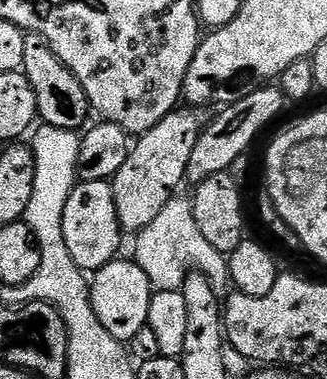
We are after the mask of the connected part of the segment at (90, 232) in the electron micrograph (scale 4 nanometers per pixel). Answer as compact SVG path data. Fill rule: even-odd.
M109 181L78 182L71 197L67 197L67 209L63 209L63 237L75 265L92 273L118 258L123 232L119 225L119 213L115 207L113 184Z

